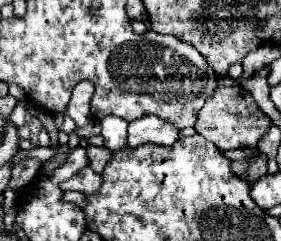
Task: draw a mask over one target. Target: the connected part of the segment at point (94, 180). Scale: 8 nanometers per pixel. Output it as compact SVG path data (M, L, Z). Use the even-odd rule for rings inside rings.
M88 167L88 171L80 171L80 175L74 175L72 179L62 183L64 191L70 189L70 191L80 191L84 195L96 193L100 189L100 185L102 185L102 177L98 173L94 173L90 167Z

